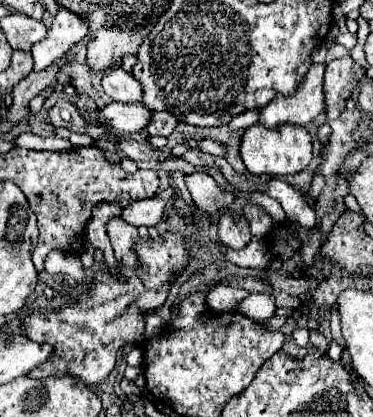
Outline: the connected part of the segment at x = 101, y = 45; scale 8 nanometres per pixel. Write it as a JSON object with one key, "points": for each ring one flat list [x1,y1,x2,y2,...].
{"points":[[101,29,87,45,87,67,97,75,105,75,105,71,119,67,125,55,135,55,141,43,143,33,119,33,119,29]]}

